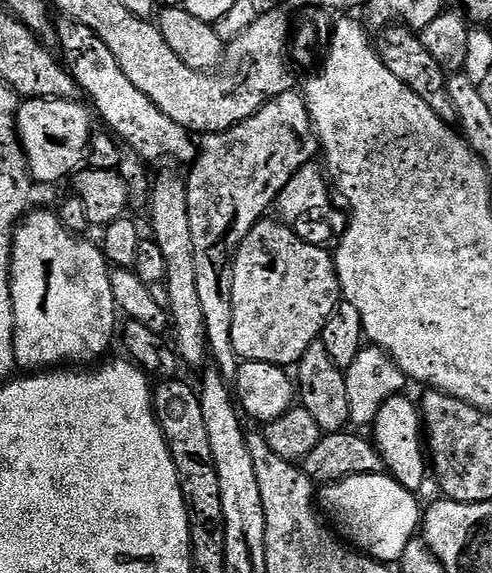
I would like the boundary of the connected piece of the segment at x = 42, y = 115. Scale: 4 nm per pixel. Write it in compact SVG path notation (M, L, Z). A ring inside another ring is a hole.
M30 98L18 105L17 135L34 183L61 182L86 161L95 134L95 118L88 105L79 103L71 98Z

